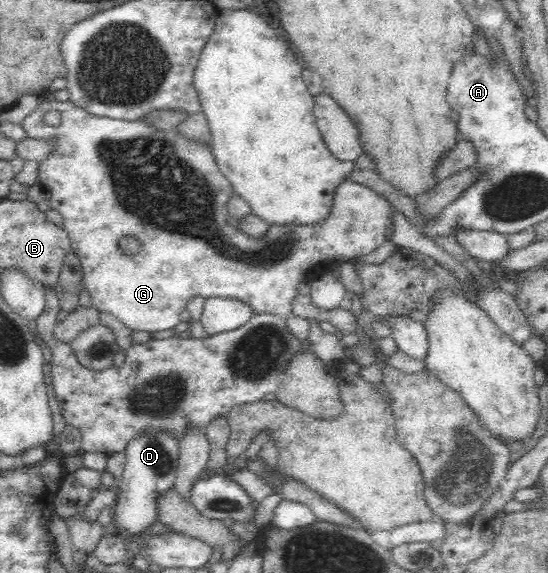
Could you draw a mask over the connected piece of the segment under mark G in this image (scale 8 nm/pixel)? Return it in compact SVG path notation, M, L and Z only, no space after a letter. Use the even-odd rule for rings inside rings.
M69 100L61 102L39 101L36 109L27 115L21 122L23 129L26 131L26 137L29 139L56 139L58 141L51 153L43 160L38 162L38 179L41 186L45 186L51 193L49 200L50 207L58 211L64 219L63 228L67 231L72 247L72 251L79 255L79 261L83 268L83 287L89 292L92 298L92 305L99 311L111 313L125 327L129 327L132 331L147 331L147 333L155 333L155 331L165 331L165 329L173 329L180 321L181 312L186 307L187 301L191 297L201 295L205 300L210 297L226 297L227 299L238 299L246 303L254 313L267 313L279 315L287 318L293 315L291 311L291 303L297 297L297 285L299 283L308 282L323 272L333 268L335 265L345 261L354 261L361 255L367 255L375 251L389 236L390 220L393 208L389 206L389 202L378 193L373 192L371 188L363 186L363 184L355 183L351 180L343 181L337 187L334 193L332 210L326 220L313 225L275 225L270 224L268 232L260 238L251 238L240 231L239 228L227 224L228 207L227 202L233 195L233 187L229 181L220 172L219 166L212 154L212 148L209 143L202 141L193 141L183 137L176 128L173 129L157 129L154 125L146 123L142 119L135 121L125 121L123 119L111 119L108 117L99 117L85 111L82 107L77 107ZM47 111L58 111L61 114L61 122L58 126L45 124L43 115ZM125 235L135 235L141 243L141 249L137 255L127 255L123 253L118 246L118 241Z

